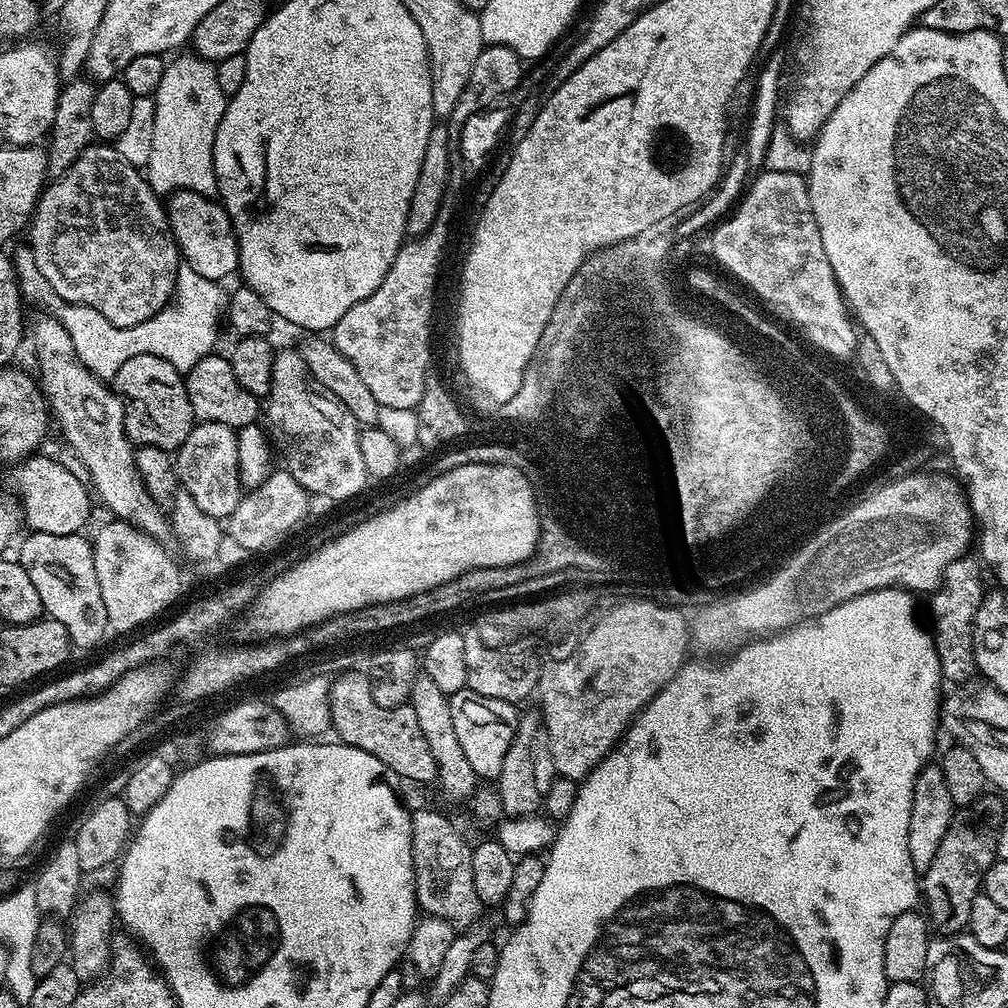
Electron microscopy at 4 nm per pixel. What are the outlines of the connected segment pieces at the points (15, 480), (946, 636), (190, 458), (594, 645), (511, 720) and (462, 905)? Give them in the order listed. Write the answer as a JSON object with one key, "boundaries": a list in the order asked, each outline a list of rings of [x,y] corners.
{"boundaries":[[[[32,454],[7,469],[11,495],[20,505],[23,523],[27,527],[29,524],[32,532],[77,534],[92,512],[89,485],[83,479],[80,481],[66,465],[40,455]]],[[[975,555],[960,556],[954,562],[950,562],[950,566],[946,566],[939,588],[930,596],[932,600],[930,628],[936,641],[940,675],[947,683],[949,680],[949,685],[952,686],[967,685],[971,681],[968,679],[977,675],[972,627],[974,614],[978,614],[978,606],[982,606],[982,598],[986,591],[983,571],[985,572],[985,569]]],[[[197,422],[192,425],[190,438],[182,442],[174,456],[176,477],[200,509],[210,518],[224,522],[238,506],[242,495],[237,429],[222,422]]],[[[624,600],[616,604],[596,625],[587,629],[590,634],[583,648],[562,661],[548,660],[540,669],[539,715],[548,737],[550,758],[554,758],[557,776],[581,781],[590,775],[616,747],[628,725],[674,678],[676,671],[686,662],[684,656],[690,648],[690,624],[679,612],[680,608],[655,604],[652,600]]],[[[467,687],[458,690],[450,698],[450,714],[458,743],[462,745],[462,751],[476,777],[484,782],[495,781],[502,770],[506,750],[510,750],[510,742],[514,742],[514,734],[520,721],[517,705],[498,698],[486,698],[486,694],[478,694]]],[[[420,808],[411,817],[417,905],[427,915],[442,918],[457,930],[473,927],[482,911],[478,890],[474,890],[474,870],[470,870],[473,845],[442,813],[432,808]]]]}

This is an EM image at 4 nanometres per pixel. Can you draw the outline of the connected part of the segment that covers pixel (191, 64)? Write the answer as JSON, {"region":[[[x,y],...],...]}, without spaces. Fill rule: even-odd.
{"region":[[[195,54],[169,59],[164,65],[162,82],[158,82],[154,106],[154,139],[150,146],[150,162],[146,166],[146,179],[157,196],[164,198],[174,192],[190,190],[212,198],[217,195],[214,174],[214,134],[218,134],[218,122],[228,105],[228,96],[219,85],[217,65]]]}

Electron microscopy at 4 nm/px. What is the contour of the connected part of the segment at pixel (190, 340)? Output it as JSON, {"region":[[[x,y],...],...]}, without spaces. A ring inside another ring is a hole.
{"region":[[[24,246],[24,248],[20,248],[17,252],[13,251],[11,253],[12,257],[12,265],[16,267],[16,280],[20,283],[20,295],[23,297],[25,301],[33,300],[36,304],[41,304],[44,308],[49,308],[51,315],[57,320],[57,322],[64,327],[66,330],[66,334],[70,336],[70,342],[74,344],[74,350],[76,351],[76,356],[85,366],[89,368],[90,371],[93,372],[99,380],[103,380],[105,382],[111,381],[113,377],[116,375],[116,371],[122,366],[122,362],[126,362],[126,358],[134,358],[134,354],[154,354],[158,358],[166,358],[166,362],[170,362],[170,366],[174,366],[177,368],[179,372],[182,374],[187,374],[188,371],[202,358],[206,358],[207,356],[213,355],[214,349],[212,348],[216,344],[216,339],[220,336],[220,324],[222,328],[222,321],[226,316],[226,292],[223,292],[221,285],[217,283],[217,281],[211,280],[210,278],[202,278],[202,274],[194,274],[194,270],[190,265],[186,263],[181,263],[180,269],[178,270],[178,274],[176,275],[176,291],[172,293],[172,299],[168,305],[168,307],[163,308],[161,312],[154,317],[152,320],[147,320],[146,322],[142,322],[138,326],[130,326],[129,328],[119,328],[118,326],[114,326],[103,316],[102,314],[98,314],[98,310],[94,310],[90,306],[82,306],[81,304],[67,304],[62,297],[59,296],[58,293],[55,292],[54,289],[50,286],[50,282],[46,282],[46,278],[42,274],[42,270],[38,270],[38,266],[34,262],[34,254],[32,253],[31,247]]]}

